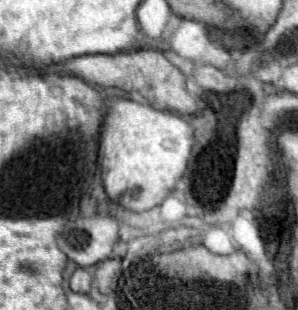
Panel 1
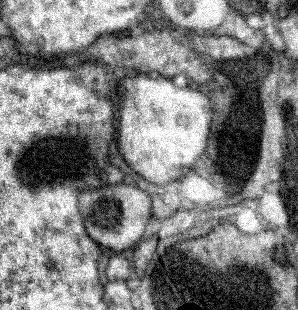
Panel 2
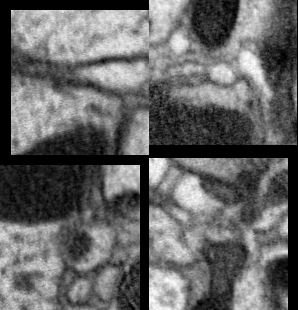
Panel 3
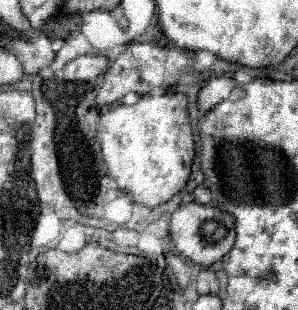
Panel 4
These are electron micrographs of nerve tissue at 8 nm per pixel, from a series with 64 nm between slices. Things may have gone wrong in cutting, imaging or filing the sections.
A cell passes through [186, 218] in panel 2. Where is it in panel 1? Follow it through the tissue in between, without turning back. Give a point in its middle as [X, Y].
[173, 236]

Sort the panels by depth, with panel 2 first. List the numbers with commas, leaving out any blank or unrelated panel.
2, 4, 1, 3

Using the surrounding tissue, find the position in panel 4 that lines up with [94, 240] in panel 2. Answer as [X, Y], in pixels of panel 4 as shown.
[228, 254]

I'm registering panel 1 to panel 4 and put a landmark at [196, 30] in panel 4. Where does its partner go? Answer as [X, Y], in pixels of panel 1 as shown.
[96, 34]

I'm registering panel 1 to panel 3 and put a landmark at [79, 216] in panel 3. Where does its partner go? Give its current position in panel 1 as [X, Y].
[80, 216]

